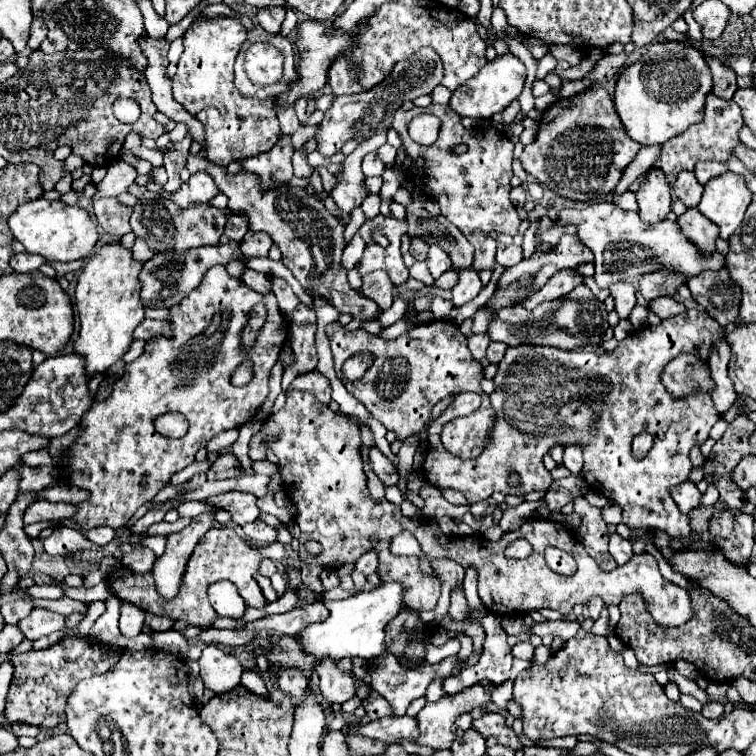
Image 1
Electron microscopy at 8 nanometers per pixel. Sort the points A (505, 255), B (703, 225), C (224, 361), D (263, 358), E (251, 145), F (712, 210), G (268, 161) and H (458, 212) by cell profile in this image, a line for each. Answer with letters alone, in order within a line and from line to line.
A
B
C D
E
F
G
H

